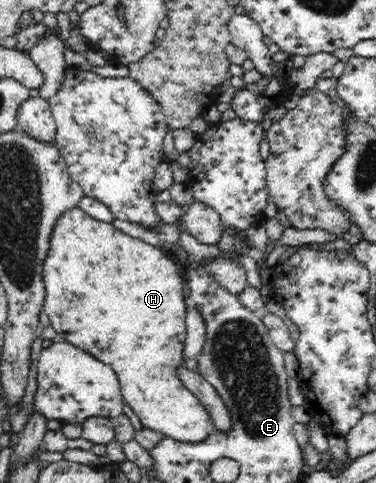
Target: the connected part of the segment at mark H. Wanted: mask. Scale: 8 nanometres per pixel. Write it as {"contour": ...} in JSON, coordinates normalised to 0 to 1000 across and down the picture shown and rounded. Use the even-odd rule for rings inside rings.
{"contour":[[[194,427],[184,435],[173,435],[157,451],[149,453],[136,493],[130,493],[130,518],[125,518],[122,538],[112,551],[114,586],[122,598],[117,615],[117,634],[112,636],[125,654],[130,654],[133,675],[152,687],[154,704],[184,708],[205,720],[221,723],[242,737],[263,743],[274,754],[293,758],[311,776],[319,791],[319,810],[330,832],[354,847],[359,859],[372,865],[378,882],[388,882],[412,894],[426,894],[436,903],[479,911],[481,915],[535,915],[574,888],[561,859],[532,836],[521,820],[487,801],[487,793],[476,789],[476,781],[465,776],[471,762],[489,754],[487,714],[495,704],[495,640],[492,613],[487,611],[487,576],[481,576],[476,559],[465,542],[455,538],[447,522],[391,505],[378,497],[354,493],[327,478],[306,472],[301,462],[282,462],[245,447],[237,447],[221,433]]]}

